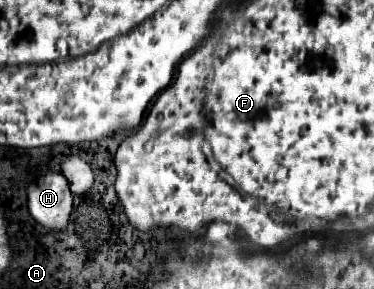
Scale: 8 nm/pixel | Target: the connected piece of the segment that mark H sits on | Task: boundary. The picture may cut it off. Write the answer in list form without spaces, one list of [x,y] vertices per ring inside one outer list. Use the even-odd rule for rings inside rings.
[[[46,172],[28,184],[28,210],[46,228],[62,230],[72,212],[72,192],[60,172]]]

